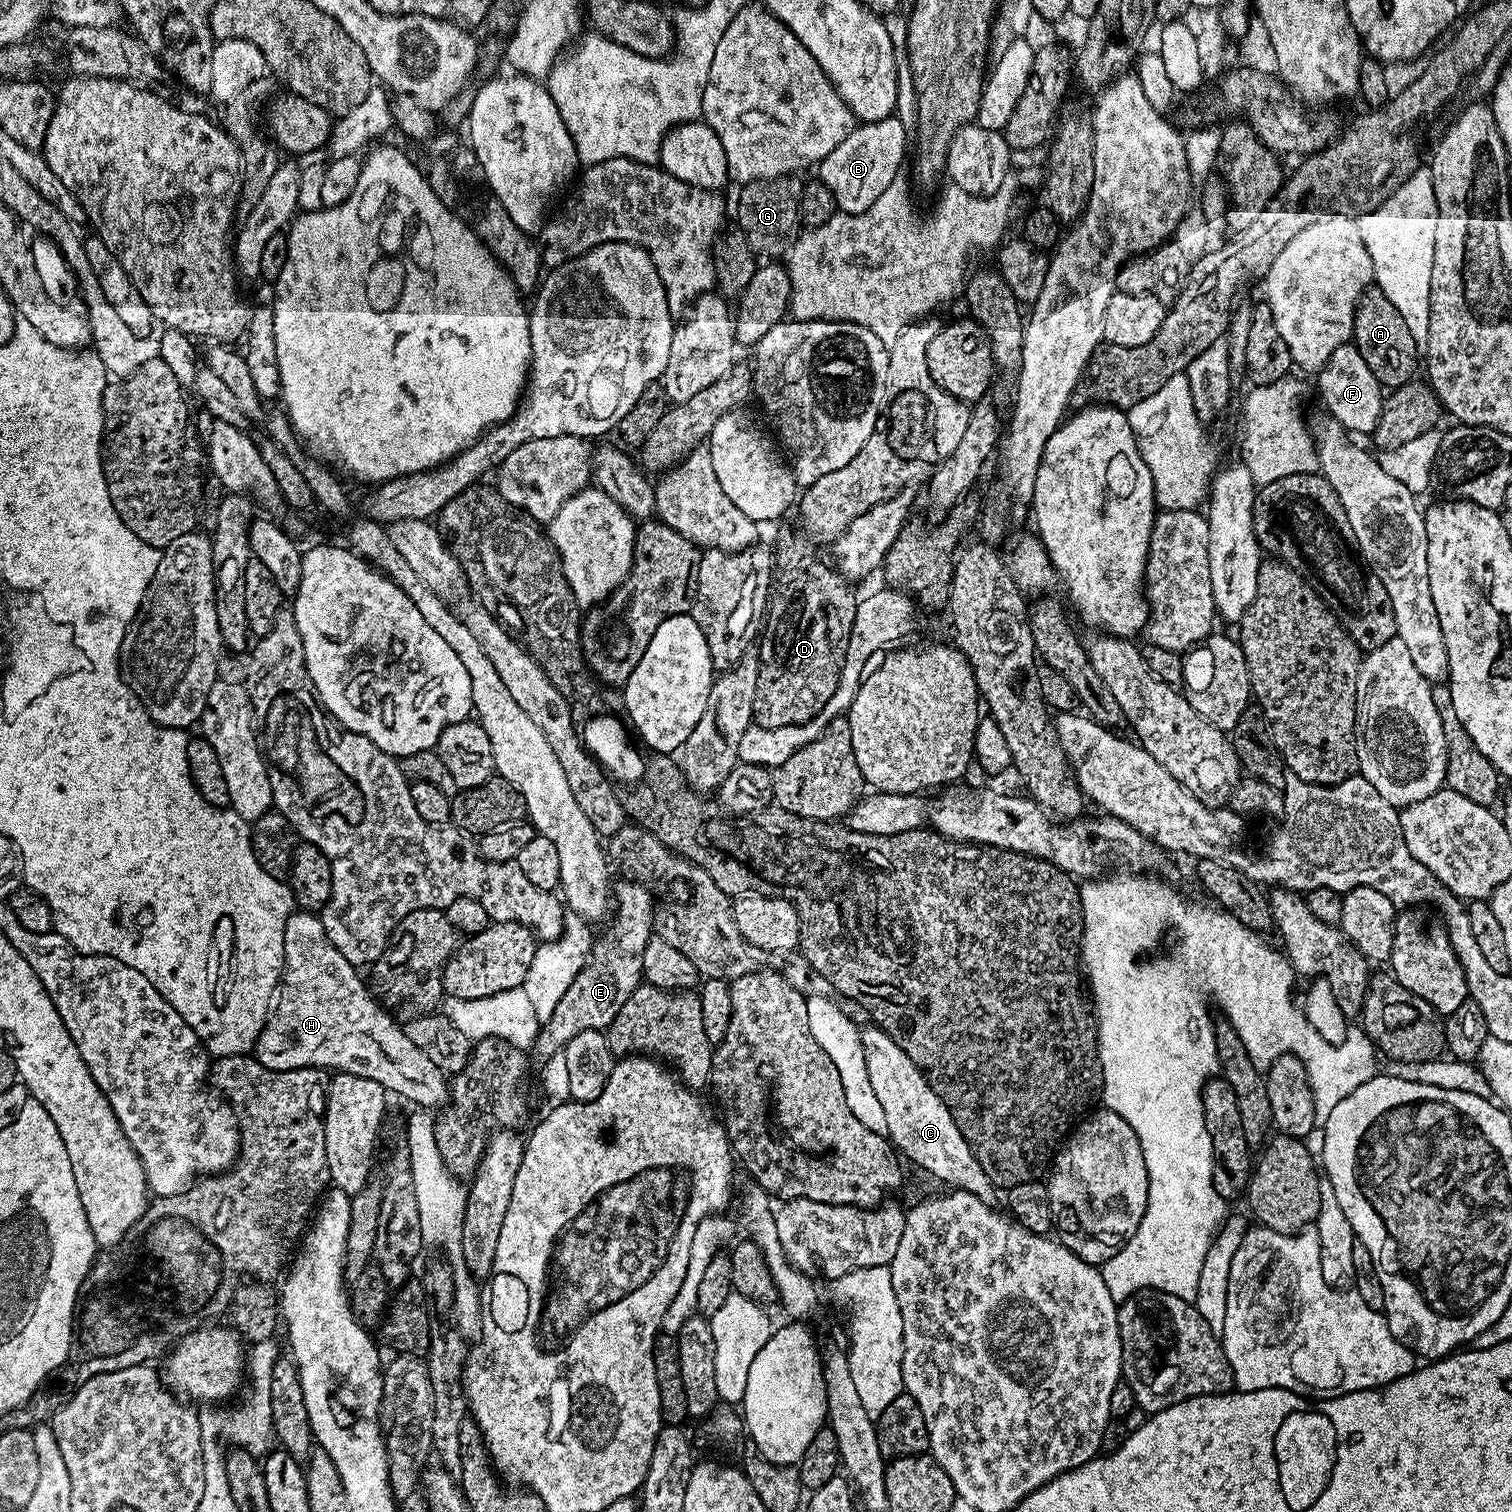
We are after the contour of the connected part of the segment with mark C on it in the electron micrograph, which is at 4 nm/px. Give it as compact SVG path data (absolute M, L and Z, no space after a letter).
M865 1027L861 1031L860 1041L864 1047L870 1086L874 1086L874 1096L886 1114L886 1135L892 1147L905 1161L913 1160L922 1171L929 1172L936 1180L942 1180L948 1184L946 1186L969 1192L974 1194L974 1198L995 1205L998 1195L996 1185L986 1178L986 1170L982 1170L978 1158L974 1158L966 1138L962 1138L962 1130L958 1130L942 1098L938 1098L936 1091L928 1085L924 1071L881 1028Z

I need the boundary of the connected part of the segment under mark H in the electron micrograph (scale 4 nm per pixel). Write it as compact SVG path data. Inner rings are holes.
M303 910L293 911L284 931L284 974L264 1028L254 1045L257 1062L270 1070L294 1070L318 1068L339 1070L378 1082L389 1093L397 1092L410 1103L424 1110L440 1110L450 1100L450 1080L444 1071L428 1056L418 1050L404 1033L403 1027L368 993L364 980L359 976L357 965L346 962L338 954L338 946L330 942L326 926L319 915Z

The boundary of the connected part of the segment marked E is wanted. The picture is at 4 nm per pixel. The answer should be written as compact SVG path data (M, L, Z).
M631 878L623 882L625 884L617 883L614 888L614 915L610 920L612 929L608 932L608 938L597 939L593 943L584 969L578 978L574 978L570 990L562 994L558 1006L554 1006L554 1014L541 1023L540 1032L534 1041L541 1061L546 1062L556 1052L563 1052L570 1038L574 1038L574 1034L582 1034L582 1030L606 1030L610 1022L614 1022L618 1010L622 1010L626 998L630 998L630 994L634 994L642 982L642 954L653 935L652 892L648 886Z

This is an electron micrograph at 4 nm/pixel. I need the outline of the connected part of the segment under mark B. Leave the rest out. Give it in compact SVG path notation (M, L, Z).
M893 114L884 120L870 124L861 123L853 127L852 133L818 165L820 183L834 194L837 209L848 212L851 216L862 214L882 198L886 186L890 186L901 175L900 167L904 164L904 151L910 148L909 129Z

